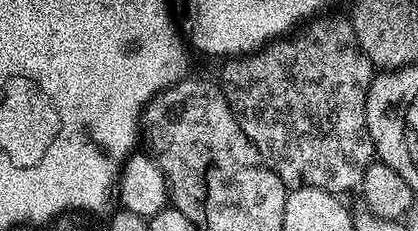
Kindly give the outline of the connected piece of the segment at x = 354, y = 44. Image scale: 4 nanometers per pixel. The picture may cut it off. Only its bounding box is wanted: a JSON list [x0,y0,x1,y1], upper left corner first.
[222,21,376,196]

